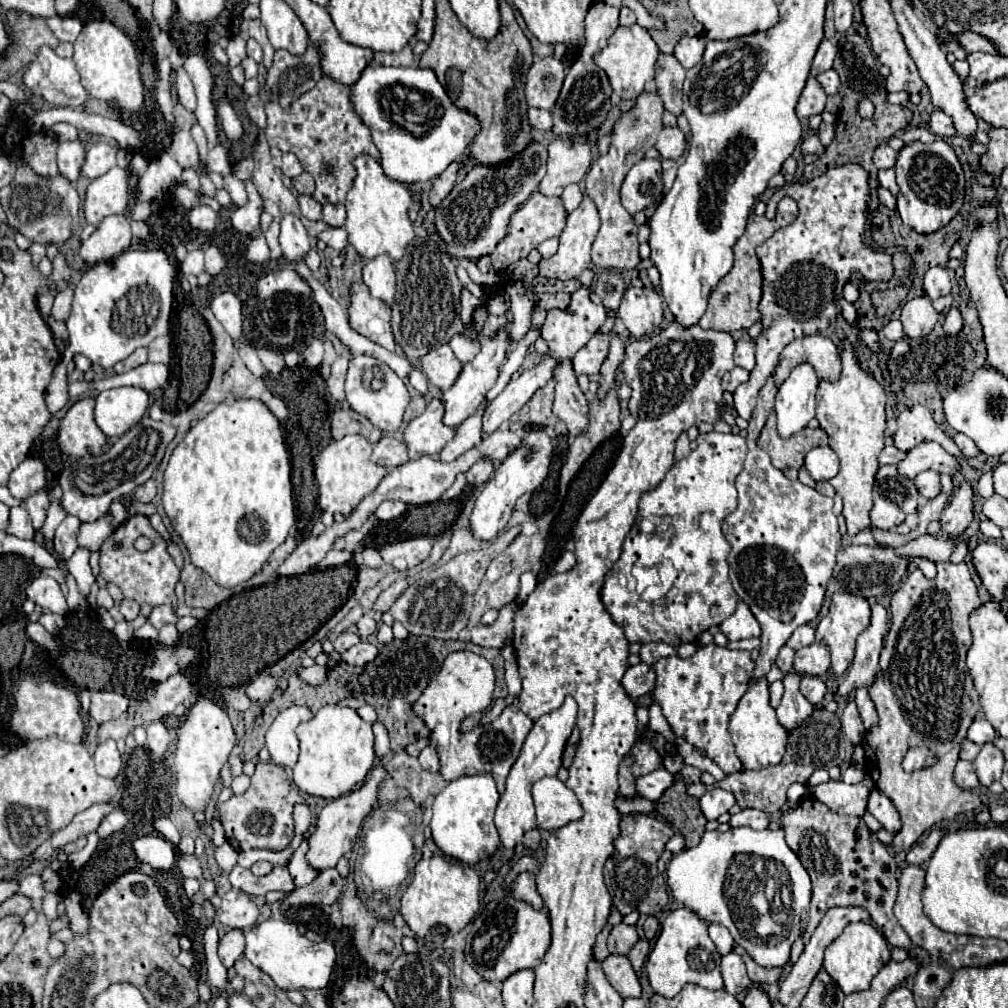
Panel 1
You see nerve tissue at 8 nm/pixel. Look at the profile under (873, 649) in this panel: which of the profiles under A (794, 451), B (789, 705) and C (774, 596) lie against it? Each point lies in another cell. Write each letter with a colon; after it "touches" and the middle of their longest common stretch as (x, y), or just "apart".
A: apart
B: apart
C: apart

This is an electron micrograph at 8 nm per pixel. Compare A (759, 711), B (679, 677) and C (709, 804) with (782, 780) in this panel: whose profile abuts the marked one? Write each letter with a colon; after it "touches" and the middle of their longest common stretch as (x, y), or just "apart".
A: touches (772, 764)
B: touches (734, 772)
C: touches (731, 792)

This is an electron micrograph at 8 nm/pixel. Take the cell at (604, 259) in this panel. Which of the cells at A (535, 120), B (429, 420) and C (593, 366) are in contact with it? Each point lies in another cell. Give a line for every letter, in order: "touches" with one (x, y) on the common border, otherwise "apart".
A: apart
B: apart
C: apart

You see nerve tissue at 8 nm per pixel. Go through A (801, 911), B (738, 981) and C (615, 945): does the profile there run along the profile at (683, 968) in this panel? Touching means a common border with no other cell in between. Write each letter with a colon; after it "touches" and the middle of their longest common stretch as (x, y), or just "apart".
A: touches (696, 914)
B: touches (720, 973)
C: apart

